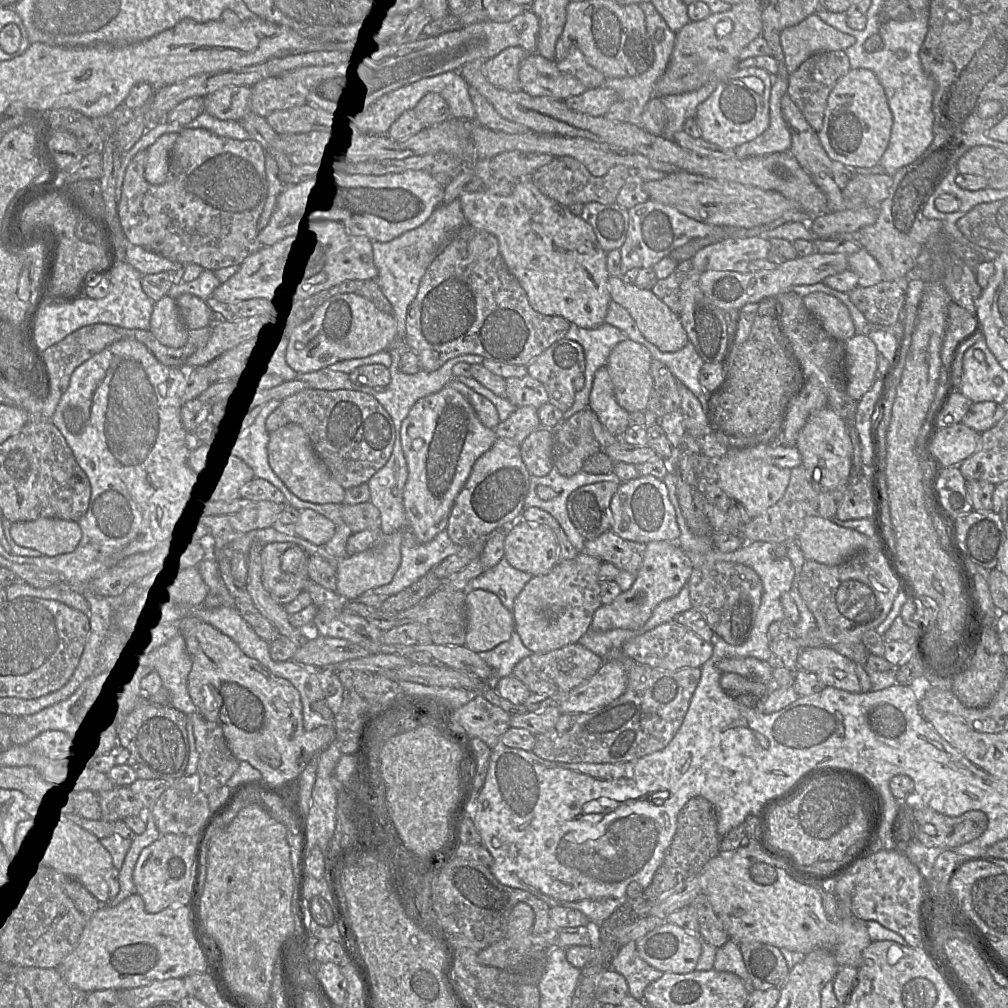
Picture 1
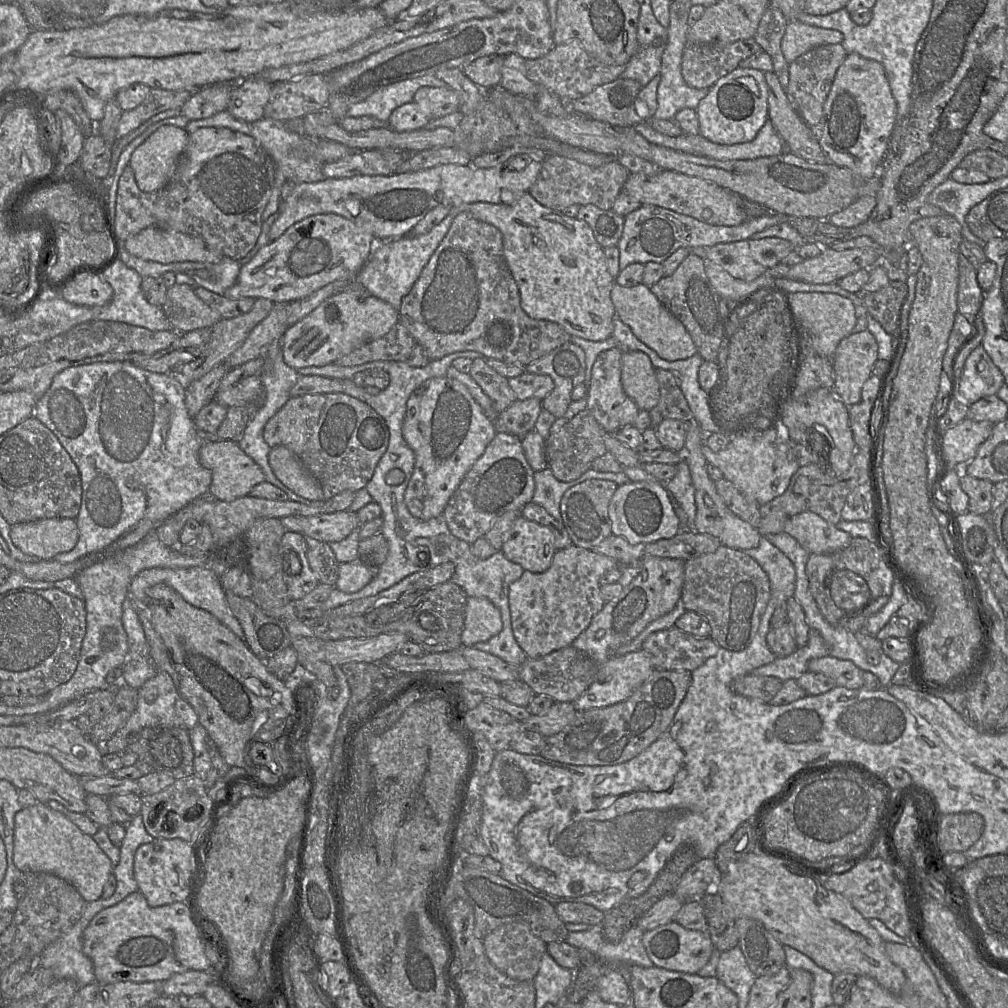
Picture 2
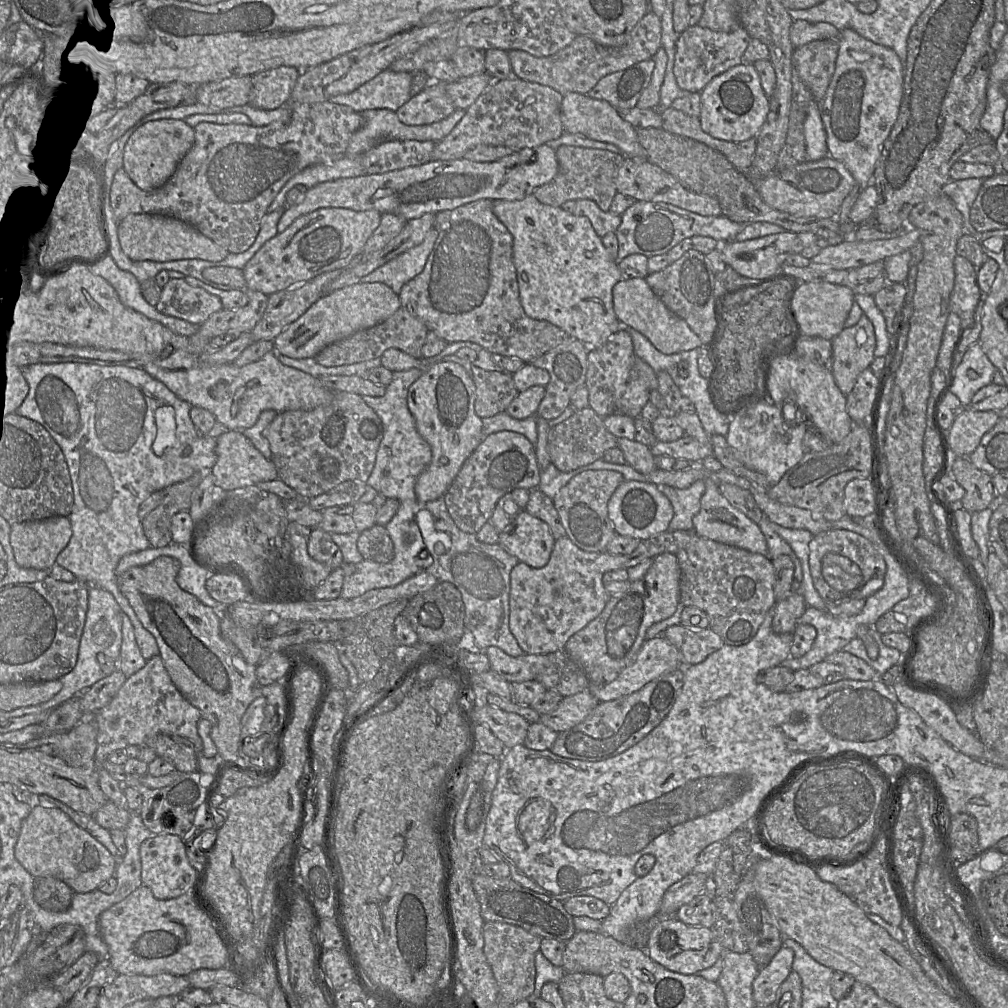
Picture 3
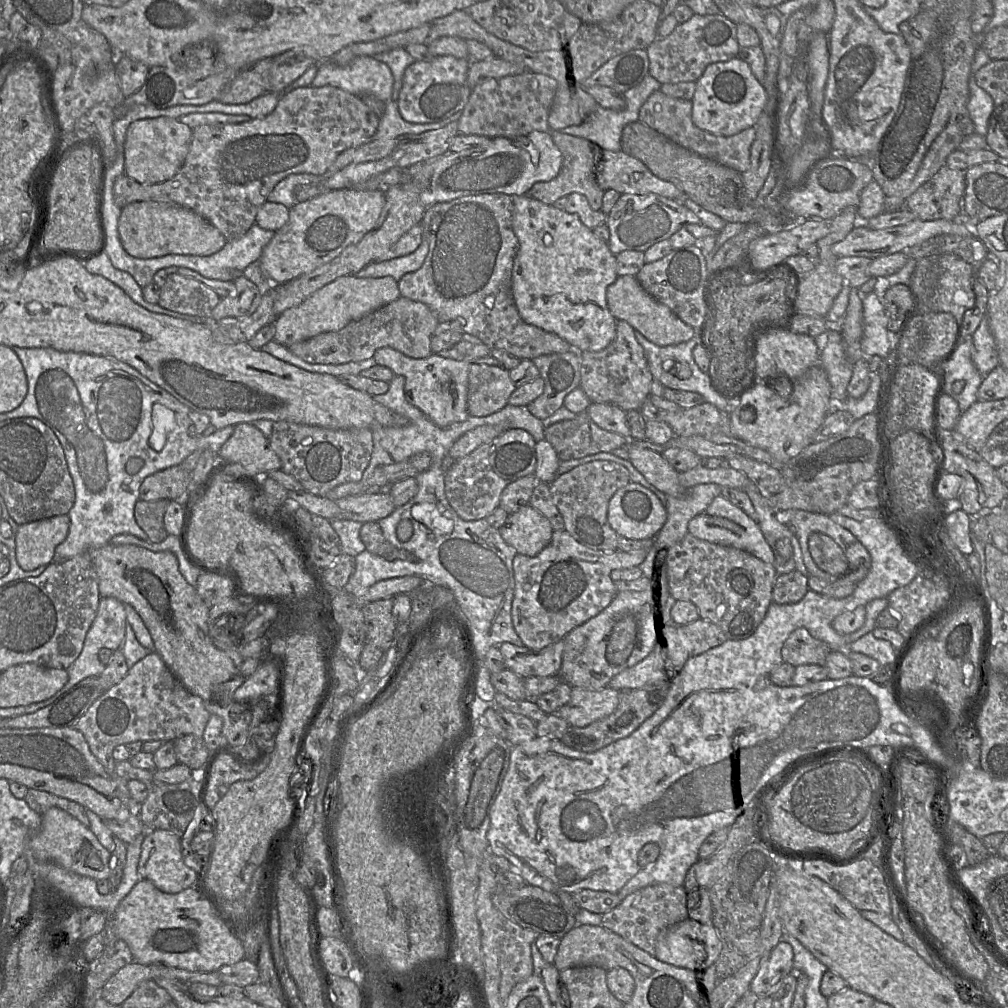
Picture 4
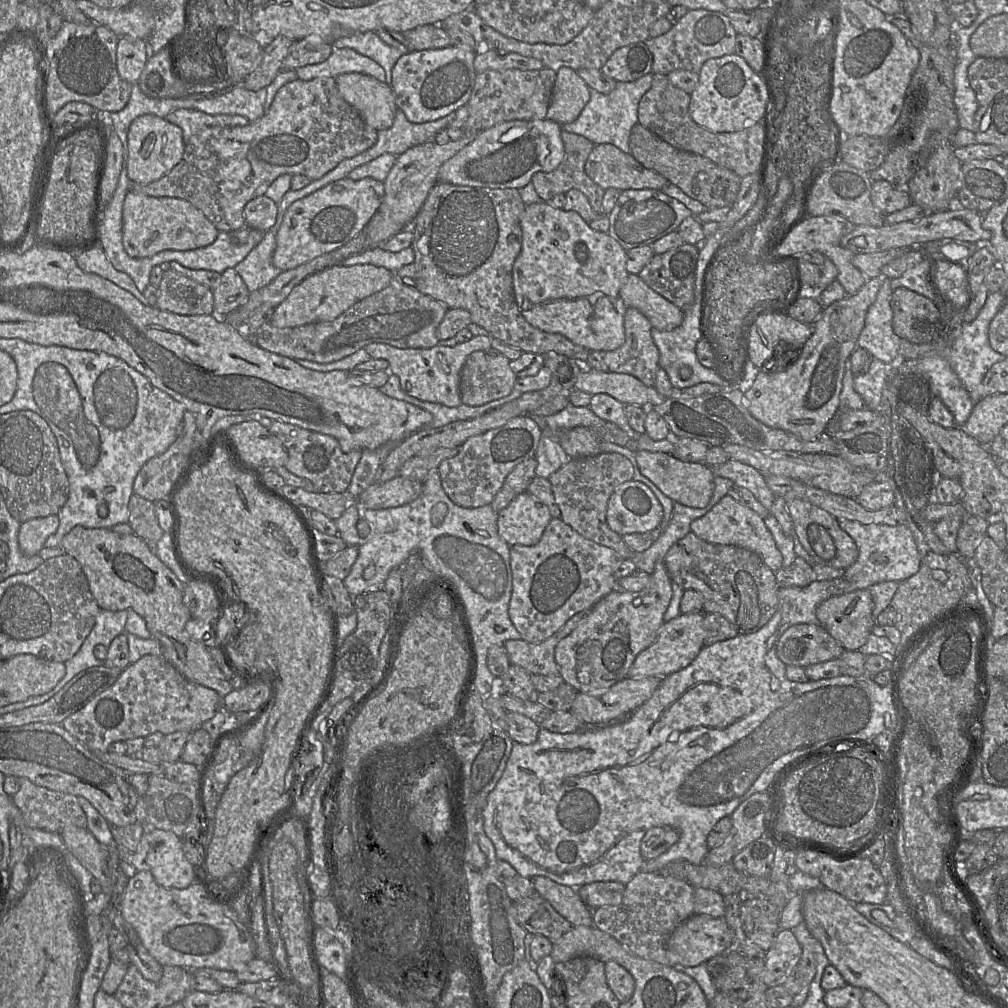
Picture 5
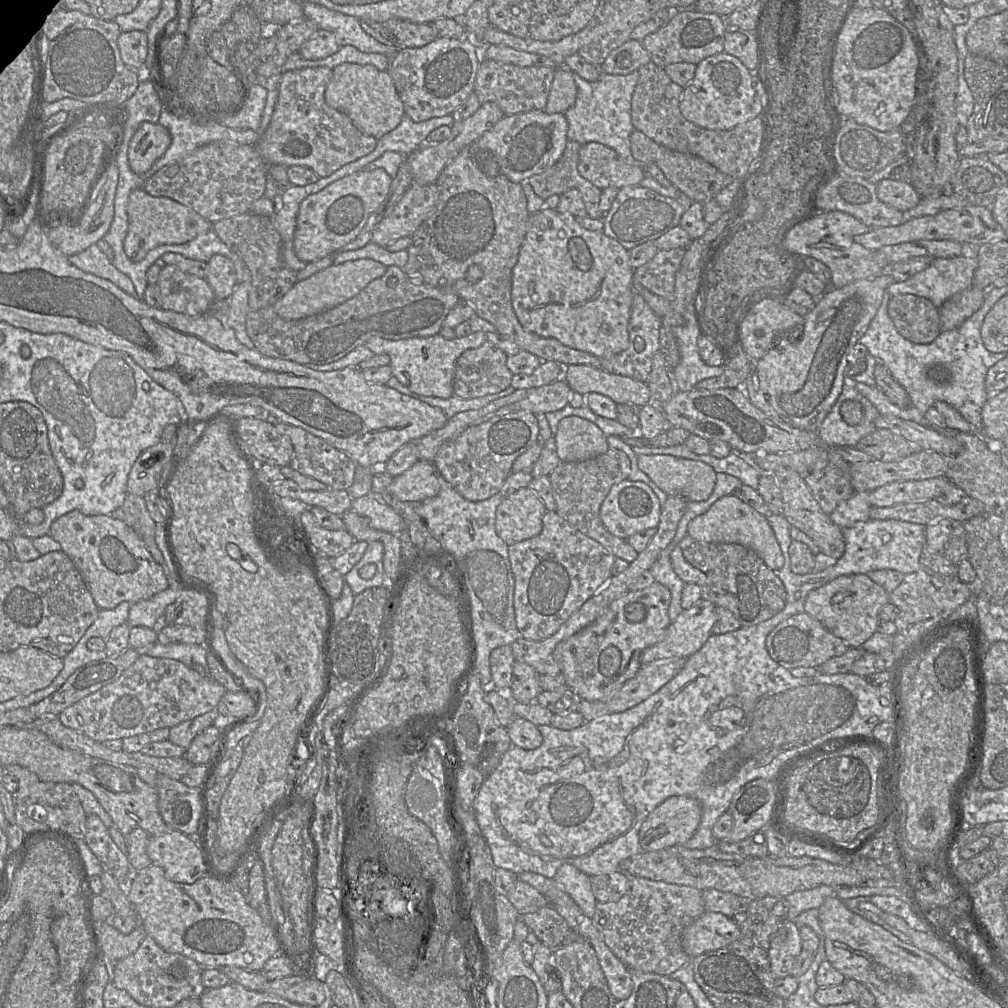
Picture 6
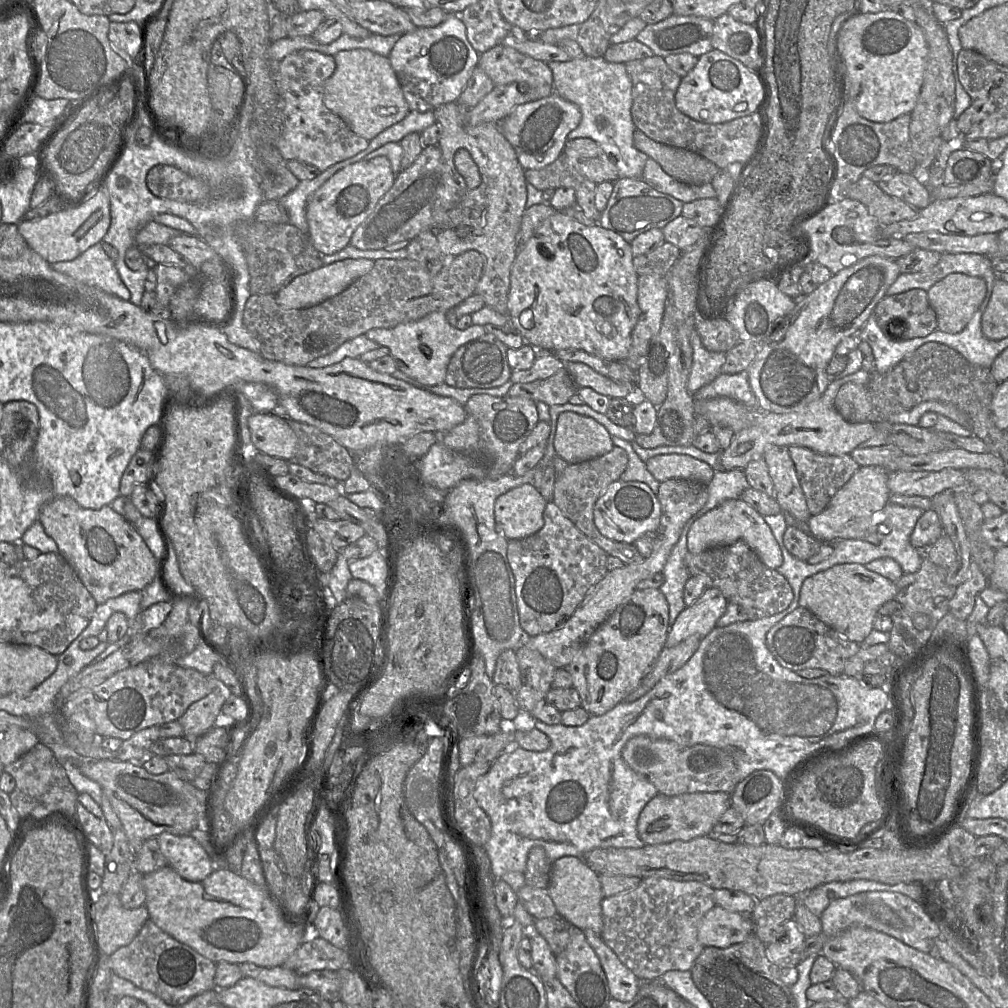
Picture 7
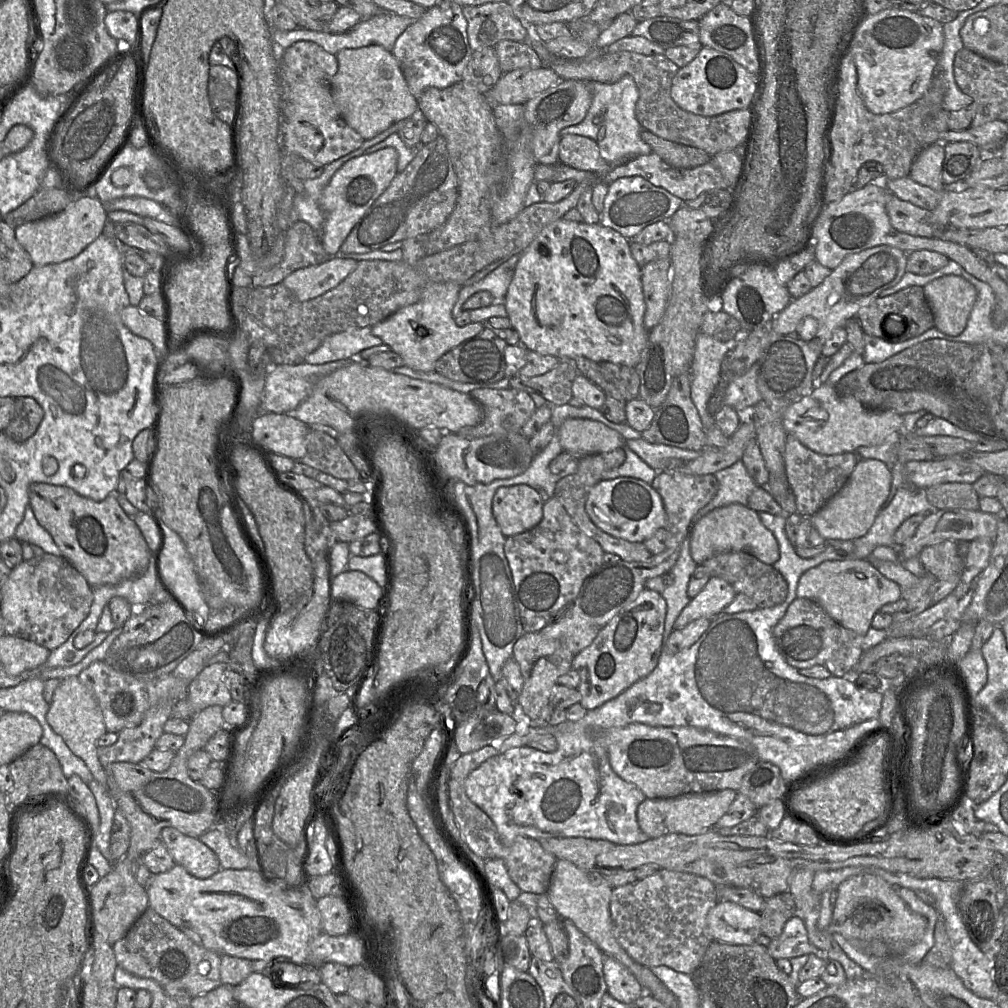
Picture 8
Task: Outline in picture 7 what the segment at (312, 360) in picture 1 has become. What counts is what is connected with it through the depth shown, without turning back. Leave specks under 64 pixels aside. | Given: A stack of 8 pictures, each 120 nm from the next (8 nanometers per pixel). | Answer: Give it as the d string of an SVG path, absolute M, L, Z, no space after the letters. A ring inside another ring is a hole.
M359 258L345 259L323 265L316 270L299 275L290 284L282 288L276 294L277 303L287 309L304 309L318 305L343 292L354 281L367 274L374 267L374 264L371 259Z

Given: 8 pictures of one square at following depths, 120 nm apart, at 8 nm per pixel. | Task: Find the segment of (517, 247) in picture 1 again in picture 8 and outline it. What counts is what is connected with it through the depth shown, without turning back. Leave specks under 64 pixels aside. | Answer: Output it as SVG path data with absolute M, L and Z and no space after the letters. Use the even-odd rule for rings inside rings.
M559 219L545 226L535 237L531 244L519 255L519 260L514 270L513 278L503 300L507 317L511 326L517 331L520 343L530 351L541 355L552 355L563 360L574 360L585 357L597 362L612 362L628 367L635 367L646 347L649 331L644 326L646 304L644 300L641 267L633 258L630 251L630 241L620 233L601 224L585 224Z

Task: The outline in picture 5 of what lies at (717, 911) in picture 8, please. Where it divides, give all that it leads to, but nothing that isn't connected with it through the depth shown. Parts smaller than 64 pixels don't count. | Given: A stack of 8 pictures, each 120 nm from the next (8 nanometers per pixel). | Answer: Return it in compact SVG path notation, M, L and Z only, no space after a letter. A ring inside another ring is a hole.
M693 914L669 936L666 942L667 958L671 967L687 968L706 963L722 953L733 942L734 934L723 917Z

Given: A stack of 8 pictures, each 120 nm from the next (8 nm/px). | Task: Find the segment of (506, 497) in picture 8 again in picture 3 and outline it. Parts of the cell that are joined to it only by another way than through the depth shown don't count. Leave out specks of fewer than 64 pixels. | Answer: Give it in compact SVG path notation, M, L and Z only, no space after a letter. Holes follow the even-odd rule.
M523 510L499 533L498 543L520 562L542 568L550 559L555 540L546 522Z

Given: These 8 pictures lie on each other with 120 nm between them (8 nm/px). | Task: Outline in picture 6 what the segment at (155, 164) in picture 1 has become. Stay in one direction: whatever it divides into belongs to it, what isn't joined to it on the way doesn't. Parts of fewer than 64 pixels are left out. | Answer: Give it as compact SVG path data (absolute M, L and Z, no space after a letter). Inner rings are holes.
M143 122L128 146L128 162L131 170L143 175L150 170L171 144L169 131L158 123Z

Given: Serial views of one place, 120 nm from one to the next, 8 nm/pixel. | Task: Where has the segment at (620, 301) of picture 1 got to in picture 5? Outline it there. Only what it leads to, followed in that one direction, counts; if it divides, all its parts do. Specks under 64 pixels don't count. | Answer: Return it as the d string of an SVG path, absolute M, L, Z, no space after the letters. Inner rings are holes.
M629 274L619 291L627 308L636 308L654 329L670 331L681 325L683 311L649 288L637 275Z

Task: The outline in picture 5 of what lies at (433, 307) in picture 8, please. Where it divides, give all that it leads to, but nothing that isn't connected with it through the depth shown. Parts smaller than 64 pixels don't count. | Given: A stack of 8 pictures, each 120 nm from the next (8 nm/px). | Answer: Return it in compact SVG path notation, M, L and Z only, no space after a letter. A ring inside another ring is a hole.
M473 336L469 341L455 346L440 344L427 349L400 349L384 343L371 343L364 350L372 359L388 361L390 374L399 378L401 389L421 401L438 403L447 407L457 407L461 402L459 383L460 373L465 360L474 351L491 348L491 336Z

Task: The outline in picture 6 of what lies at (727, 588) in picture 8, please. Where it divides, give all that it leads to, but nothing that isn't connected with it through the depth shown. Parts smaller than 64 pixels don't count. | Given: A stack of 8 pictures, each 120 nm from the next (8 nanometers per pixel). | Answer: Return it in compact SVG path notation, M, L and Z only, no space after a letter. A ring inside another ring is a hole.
M704 599L683 610L670 624L659 643L644 649L640 654L641 665L669 658L689 658L700 650L716 622L716 606Z

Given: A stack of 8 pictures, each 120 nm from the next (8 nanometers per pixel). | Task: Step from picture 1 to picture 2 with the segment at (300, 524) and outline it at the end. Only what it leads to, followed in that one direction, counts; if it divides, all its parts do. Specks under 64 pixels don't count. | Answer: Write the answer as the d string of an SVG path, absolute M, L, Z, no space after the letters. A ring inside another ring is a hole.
M347 509L306 517L303 534L307 539L329 543L346 538L356 527L360 527L357 514Z

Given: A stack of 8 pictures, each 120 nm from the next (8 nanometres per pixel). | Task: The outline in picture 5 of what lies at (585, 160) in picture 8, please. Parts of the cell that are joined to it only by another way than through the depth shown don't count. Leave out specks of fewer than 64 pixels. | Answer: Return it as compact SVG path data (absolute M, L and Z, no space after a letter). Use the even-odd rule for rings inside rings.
M611 144L595 145L585 163L587 176L603 190L660 190L668 180Z

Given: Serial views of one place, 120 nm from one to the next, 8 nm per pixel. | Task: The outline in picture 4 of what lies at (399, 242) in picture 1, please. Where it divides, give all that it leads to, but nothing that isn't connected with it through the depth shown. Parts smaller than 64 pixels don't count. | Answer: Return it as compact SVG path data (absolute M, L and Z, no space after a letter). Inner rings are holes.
M423 239L413 252L393 259L369 263L357 273L351 275L359 278L391 276L398 281L404 274L418 270L423 264L427 253L428 242Z

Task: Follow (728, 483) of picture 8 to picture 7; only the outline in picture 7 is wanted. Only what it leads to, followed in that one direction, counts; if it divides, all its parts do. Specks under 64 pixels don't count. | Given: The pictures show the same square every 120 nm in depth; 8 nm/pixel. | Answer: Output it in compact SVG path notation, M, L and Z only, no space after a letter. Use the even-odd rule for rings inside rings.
M734 469L731 471L715 470L712 481L707 485L707 502L694 515L696 518L692 523L720 505L723 501L740 498L743 491L748 487L750 486L743 469Z

